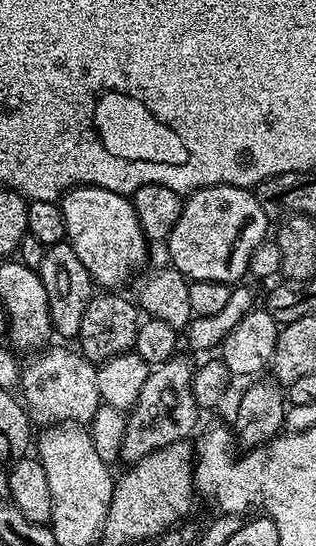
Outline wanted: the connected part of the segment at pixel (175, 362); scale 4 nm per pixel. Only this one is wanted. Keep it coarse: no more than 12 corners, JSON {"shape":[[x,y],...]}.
{"shape":[[193,363],[149,369],[127,411],[131,464],[191,439],[201,411]]}

